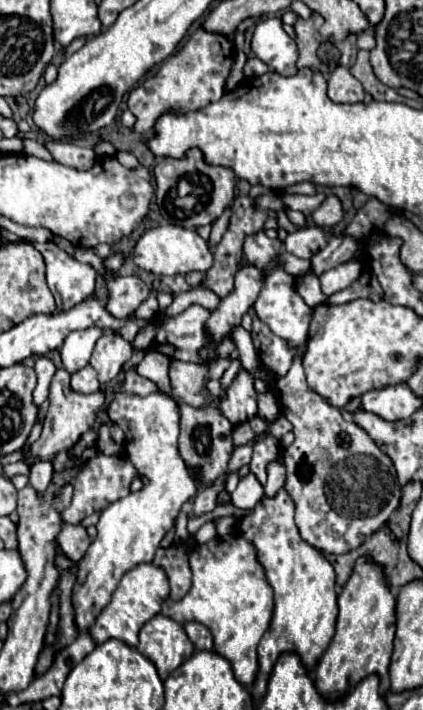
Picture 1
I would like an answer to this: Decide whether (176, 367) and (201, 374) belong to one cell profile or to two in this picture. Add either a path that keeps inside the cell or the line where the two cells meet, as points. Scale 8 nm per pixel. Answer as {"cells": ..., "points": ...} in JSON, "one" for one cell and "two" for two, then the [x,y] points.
{"cells":"one","points":[[189,369]]}

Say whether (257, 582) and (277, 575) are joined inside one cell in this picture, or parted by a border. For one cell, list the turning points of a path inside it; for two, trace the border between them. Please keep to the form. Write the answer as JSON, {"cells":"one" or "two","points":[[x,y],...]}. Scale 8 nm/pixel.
{"cells":"two","points":[[237,532],[245,540],[255,545],[259,562],[263,565],[267,580],[274,590],[275,605],[273,617],[269,629],[263,634],[263,637]]}

